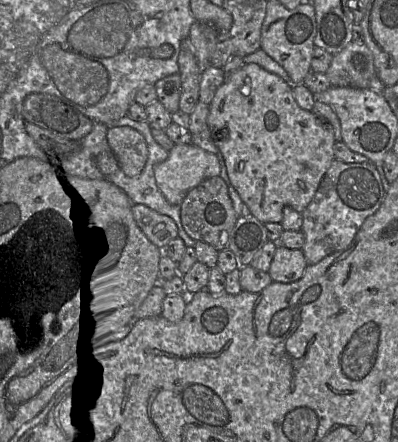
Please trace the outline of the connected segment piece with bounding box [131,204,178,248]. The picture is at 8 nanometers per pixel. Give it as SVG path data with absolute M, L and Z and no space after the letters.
M132 204L132 214L137 226L147 239L158 248L178 237L175 222L142 204Z

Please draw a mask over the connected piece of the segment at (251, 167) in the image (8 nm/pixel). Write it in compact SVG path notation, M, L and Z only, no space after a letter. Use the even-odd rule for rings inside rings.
M244 64L227 75L209 104L207 127L224 158L228 177L251 215L262 223L281 223L285 206L302 213L312 201L324 174L335 159L336 141L332 127L311 110L302 109L297 104L293 97L294 84L292 81L291 84L287 83L258 64Z

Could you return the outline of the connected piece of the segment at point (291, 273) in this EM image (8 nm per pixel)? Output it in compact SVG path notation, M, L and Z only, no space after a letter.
M278 245L268 273L275 282L292 283L302 277L307 266L302 249Z

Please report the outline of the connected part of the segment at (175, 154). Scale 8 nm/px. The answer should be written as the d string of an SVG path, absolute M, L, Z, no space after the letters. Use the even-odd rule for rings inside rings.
M192 143L174 144L167 158L154 167L154 176L159 190L170 204L178 206L190 189L207 178L219 175L220 164L217 157Z

